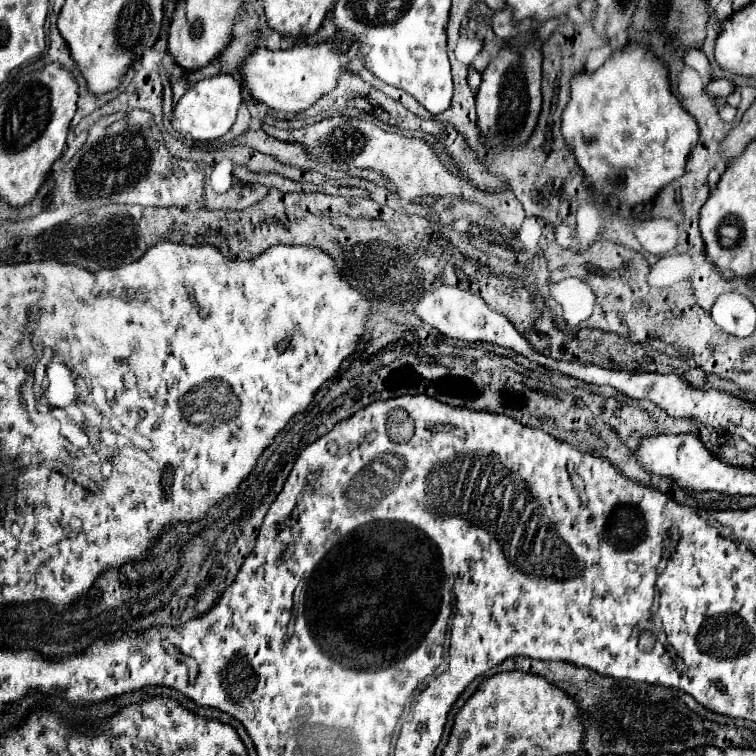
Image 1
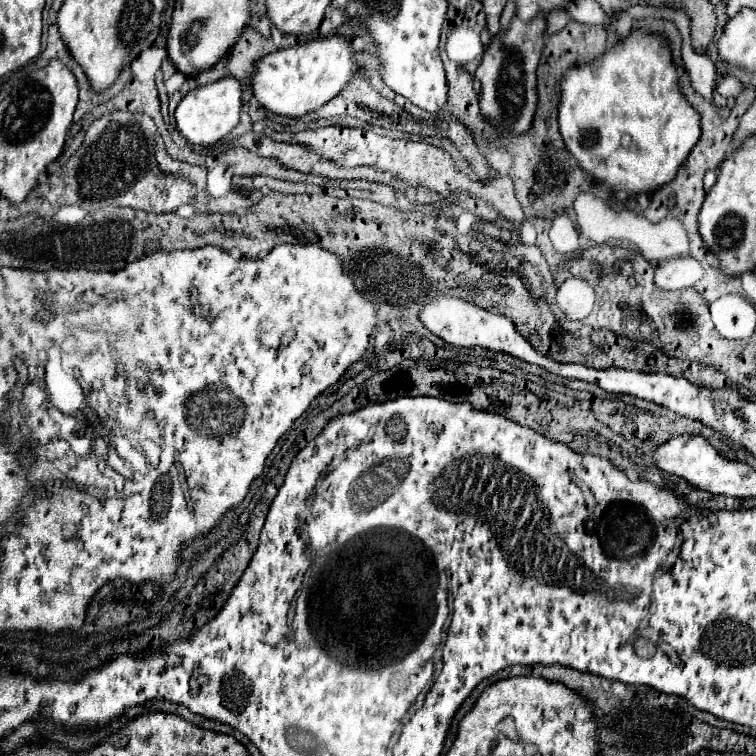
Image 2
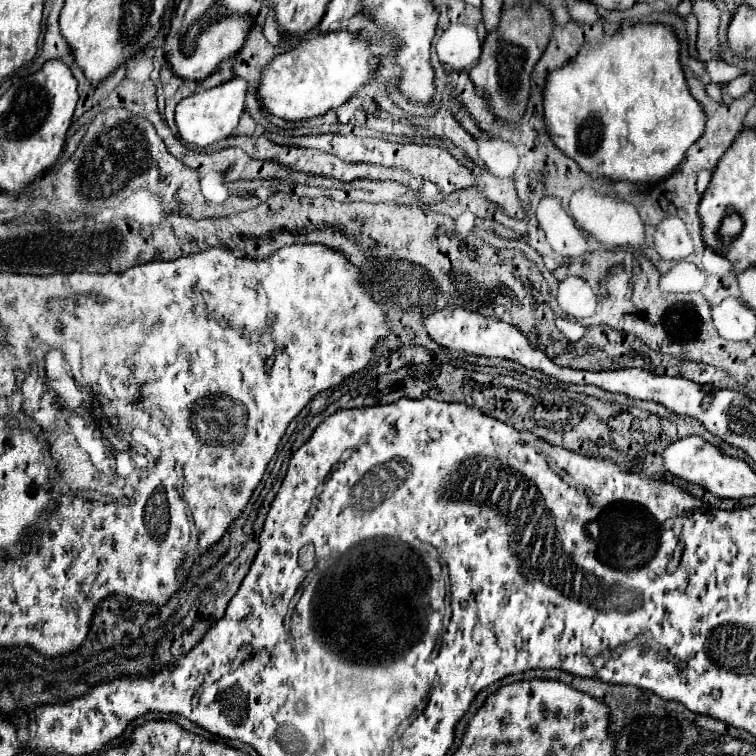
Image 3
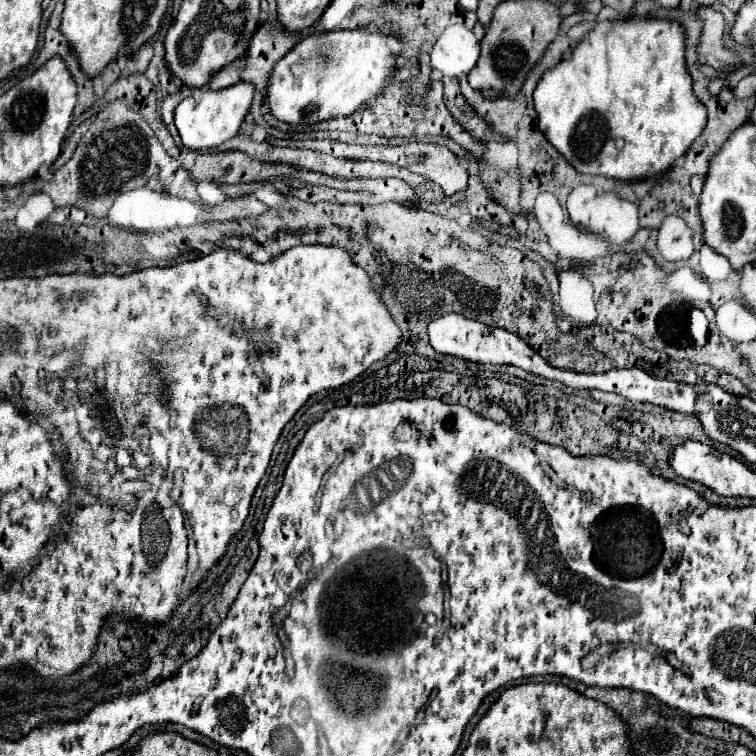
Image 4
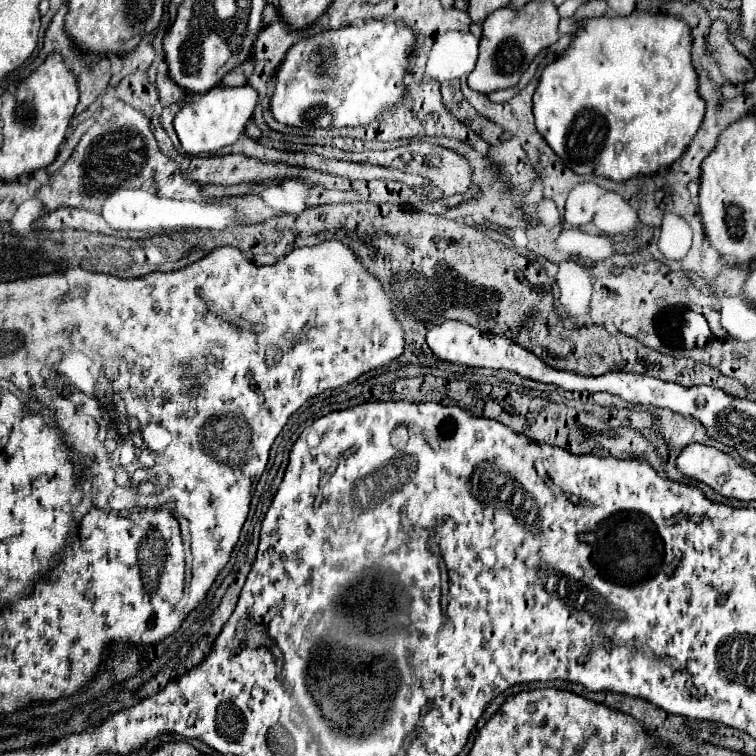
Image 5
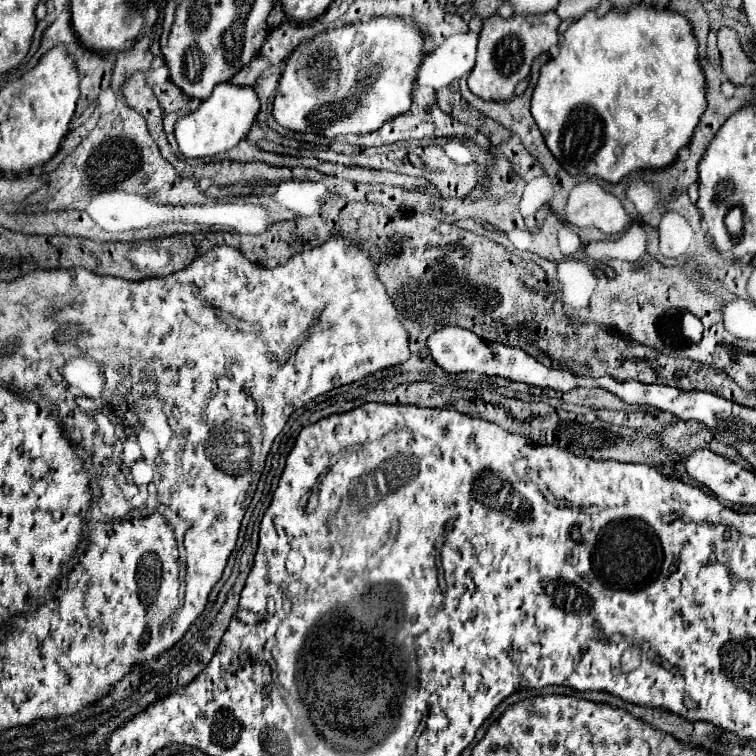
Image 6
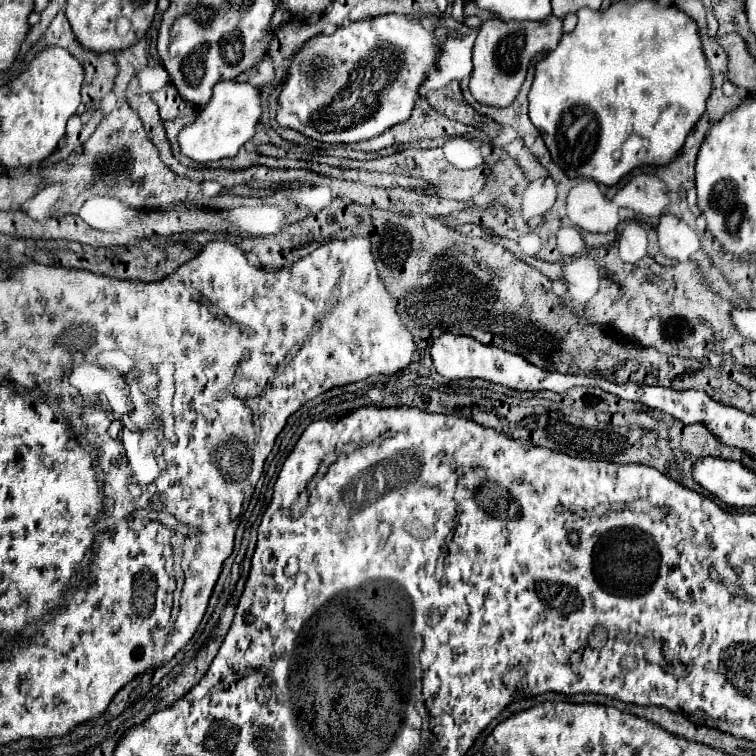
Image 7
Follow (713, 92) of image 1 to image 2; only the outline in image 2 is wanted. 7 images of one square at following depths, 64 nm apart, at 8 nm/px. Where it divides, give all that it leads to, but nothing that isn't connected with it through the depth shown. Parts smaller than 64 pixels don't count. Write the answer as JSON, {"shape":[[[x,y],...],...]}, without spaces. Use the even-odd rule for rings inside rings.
{"shape":[[[726,76],[726,78],[722,78],[722,80],[716,84],[714,90],[716,90],[720,96],[728,98],[728,96],[738,96],[738,92],[740,92],[742,88],[744,88],[744,86],[740,84],[738,78],[734,78],[734,76]]]}

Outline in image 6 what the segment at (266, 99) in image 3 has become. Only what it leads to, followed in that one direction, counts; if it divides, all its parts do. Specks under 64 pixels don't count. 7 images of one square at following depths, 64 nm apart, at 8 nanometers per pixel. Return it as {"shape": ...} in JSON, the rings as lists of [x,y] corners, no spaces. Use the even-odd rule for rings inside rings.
{"shape":[[[372,18],[368,22],[356,22],[320,32],[304,44],[298,44],[292,56],[288,56],[274,96],[272,116],[282,128],[314,132],[330,138],[340,134],[374,132],[386,120],[404,114],[412,104],[412,84],[418,76],[424,54],[422,34],[414,24],[400,18]]]}

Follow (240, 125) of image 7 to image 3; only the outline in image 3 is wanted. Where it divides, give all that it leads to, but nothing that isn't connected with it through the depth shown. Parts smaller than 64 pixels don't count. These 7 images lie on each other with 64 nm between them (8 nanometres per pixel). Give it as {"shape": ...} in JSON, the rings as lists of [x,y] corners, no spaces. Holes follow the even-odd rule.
{"shape":[[[232,78],[216,88],[198,90],[192,96],[184,98],[176,106],[176,126],[178,126],[180,138],[198,148],[206,148],[214,142],[220,142],[228,136],[232,136],[232,132],[238,126],[238,118],[246,108],[246,88],[248,88],[248,84],[244,80]]]}

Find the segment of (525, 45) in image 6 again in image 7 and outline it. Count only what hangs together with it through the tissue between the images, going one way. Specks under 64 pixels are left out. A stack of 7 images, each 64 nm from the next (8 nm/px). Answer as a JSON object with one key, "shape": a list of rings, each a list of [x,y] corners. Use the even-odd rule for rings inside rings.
{"shape":[[[548,16],[540,22],[520,22],[520,20],[486,20],[476,38],[476,48],[472,54],[474,70],[470,76],[470,92],[472,96],[488,106],[508,106],[514,102],[530,60],[540,52],[550,52],[558,46],[563,35],[562,20],[556,16]]]}

